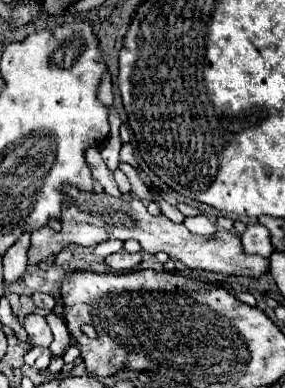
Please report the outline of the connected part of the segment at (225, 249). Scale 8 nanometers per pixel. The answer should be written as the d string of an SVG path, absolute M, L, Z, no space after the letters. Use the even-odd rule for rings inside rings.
M66 188L68 202L62 208L62 230L50 232L50 230L38 230L32 234L32 246L28 250L28 264L46 260L48 256L58 254L66 244L80 244L80 246L96 246L106 242L108 238L116 240L138 240L142 250L156 254L166 252L170 258L180 260L192 270L204 270L204 272L218 272L224 276L234 278L246 278L246 280L262 280L262 276L268 274L268 262L262 256L248 256L242 252L240 238L232 232L220 230L214 236L198 236L192 234L184 224L176 224L168 220L166 216L150 216L146 206L140 200L122 200L112 198L108 194L86 194L74 188Z

